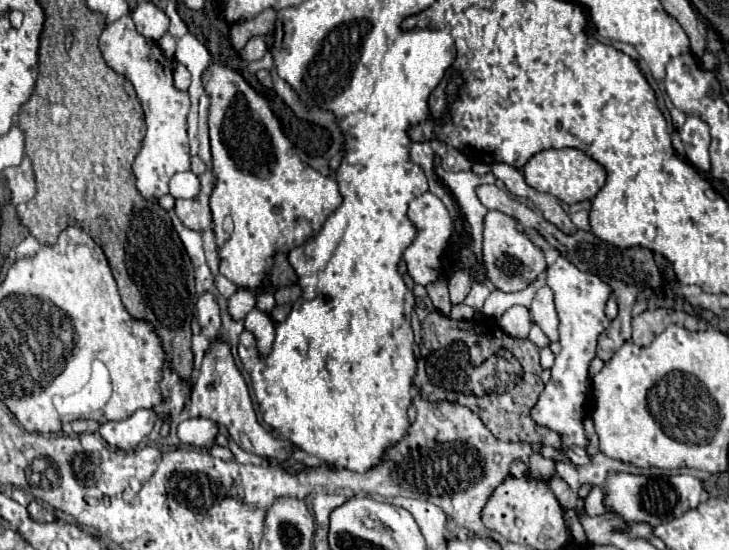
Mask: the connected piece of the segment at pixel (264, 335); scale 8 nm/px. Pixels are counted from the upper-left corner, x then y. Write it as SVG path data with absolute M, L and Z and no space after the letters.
M252 309L246 319L244 319L244 327L256 337L256 345L262 357L266 357L272 351L272 343L274 343L274 321L270 319L268 313L260 311L260 309Z

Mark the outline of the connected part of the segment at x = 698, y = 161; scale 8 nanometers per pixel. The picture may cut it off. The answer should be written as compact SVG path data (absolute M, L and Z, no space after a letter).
M688 115L684 127L680 127L680 139L686 147L686 157L700 171L710 171L710 127L702 117Z

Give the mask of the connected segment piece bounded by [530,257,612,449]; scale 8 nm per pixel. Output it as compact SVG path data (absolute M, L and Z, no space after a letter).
M560 257L556 263L552 263L546 269L546 283L554 291L556 313L560 319L562 351L558 353L558 357L554 361L552 379L546 383L546 387L540 393L530 415L538 425L548 427L560 435L562 449L568 449L572 445L586 447L588 437L584 433L582 421L584 421L584 403L586 403L586 397L590 391L588 365L596 357L596 345L598 345L600 333L610 327L610 319L604 315L604 305L606 305L612 289L608 283L604 283L596 275L576 269L564 257Z

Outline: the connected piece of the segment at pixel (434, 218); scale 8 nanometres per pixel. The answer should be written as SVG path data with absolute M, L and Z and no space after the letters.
M426 191L424 195L416 197L412 203L410 203L410 209L408 209L408 217L410 221L416 225L418 229L418 237L414 239L414 243L404 251L404 261L408 265L408 273L412 275L412 279L418 283L418 285L430 285L430 283L436 283L442 275L444 275L444 263L446 263L446 247L450 243L450 237L454 233L454 225L452 225L452 219L450 219L450 213L448 209L444 207L444 203L430 191Z

